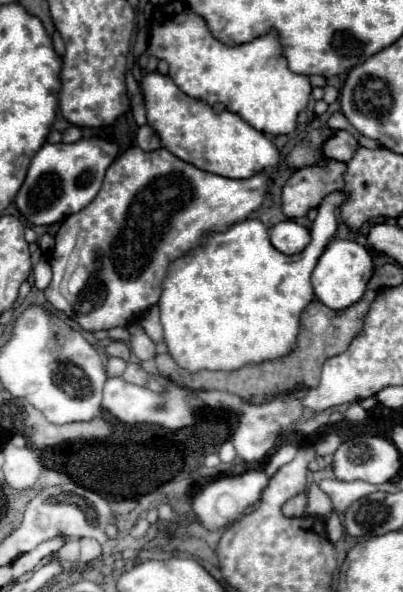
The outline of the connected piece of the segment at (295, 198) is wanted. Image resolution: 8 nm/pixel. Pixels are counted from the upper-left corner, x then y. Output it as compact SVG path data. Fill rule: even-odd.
M329 161L325 167L301 167L297 169L283 187L283 213L289 219L307 215L309 209L319 207L319 203L329 193L341 190L345 163Z

